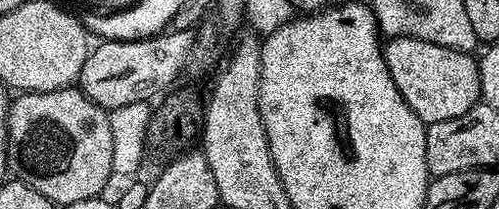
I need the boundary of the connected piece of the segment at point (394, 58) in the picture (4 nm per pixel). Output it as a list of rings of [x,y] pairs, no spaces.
[[[393,37],[383,45],[383,58],[397,91],[426,126],[441,123],[441,119],[457,119],[480,104],[479,62],[471,53],[412,37]]]

